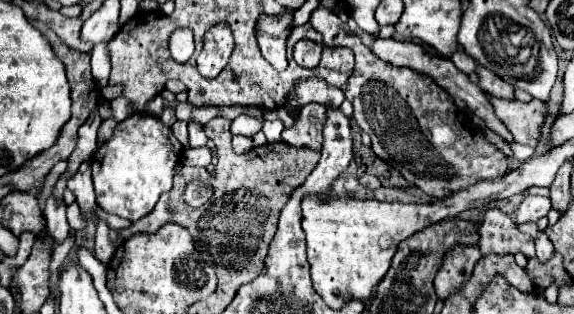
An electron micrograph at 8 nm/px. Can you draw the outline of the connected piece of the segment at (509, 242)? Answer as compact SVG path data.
M492 209L484 215L484 221L480 223L480 251L482 255L516 255L524 253L528 259L536 255L534 251L534 239L530 235L524 235L516 223L500 213L498 209Z

